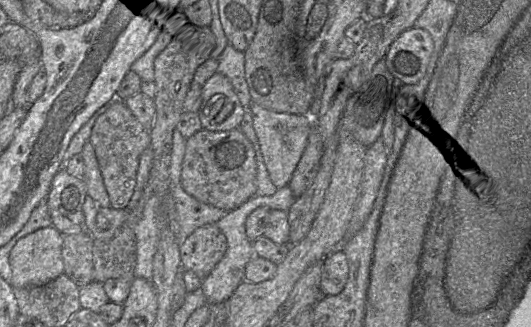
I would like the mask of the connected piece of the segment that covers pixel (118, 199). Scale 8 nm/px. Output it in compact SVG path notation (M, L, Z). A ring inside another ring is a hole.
M116 99L97 118L89 141L95 151L103 183L109 197L110 207L125 209L134 193L140 156L146 148L150 147L150 131L145 129L135 118L124 104L124 101Z

